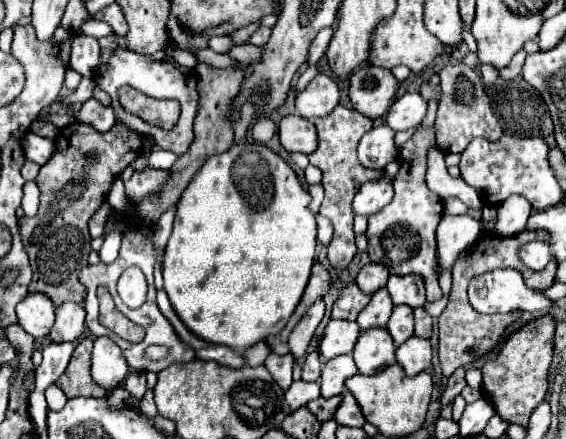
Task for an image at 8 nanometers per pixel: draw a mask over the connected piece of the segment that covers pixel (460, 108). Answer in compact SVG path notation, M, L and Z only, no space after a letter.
M456 61L448 63L440 69L440 85L442 85L442 99L438 105L436 113L436 137L438 137L438 147L444 153L462 153L466 145L476 139L484 137L488 141L498 141L502 135L502 129L492 113L490 99L484 93L482 77L468 65Z

